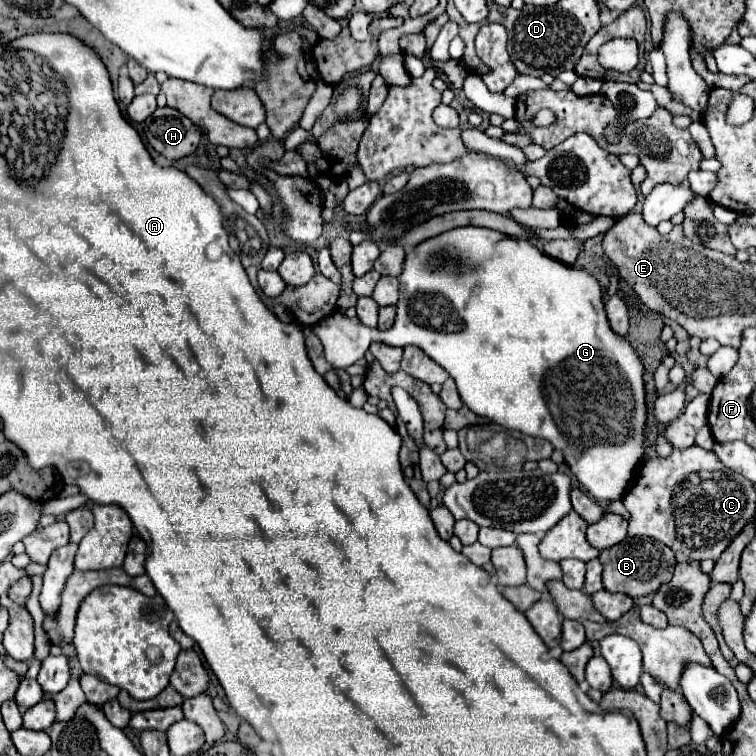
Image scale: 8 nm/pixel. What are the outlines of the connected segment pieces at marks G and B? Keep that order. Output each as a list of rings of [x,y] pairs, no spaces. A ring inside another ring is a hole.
[[[458,227],[458,229],[450,229],[438,237],[426,239],[420,245],[416,245],[404,261],[404,271],[400,273],[398,281],[400,281],[400,299],[398,299],[398,315],[394,325],[388,331],[380,331],[378,328],[364,327],[360,325],[358,319],[348,319],[344,313],[334,313],[330,317],[326,317],[322,323],[314,325],[314,333],[320,337],[322,345],[324,345],[324,353],[326,353],[326,361],[334,367],[334,369],[346,369],[350,365],[354,365],[358,359],[364,357],[364,353],[368,351],[368,345],[372,341],[382,341],[386,345],[392,347],[406,347],[406,345],[416,345],[420,347],[428,357],[432,357],[440,367],[444,367],[450,377],[456,381],[458,393],[464,401],[464,405],[468,405],[470,411],[474,411],[476,415],[488,417],[490,421],[512,429],[512,431],[520,431],[524,435],[532,435],[532,437],[542,437],[548,439],[556,449],[560,449],[566,457],[566,465],[572,469],[572,473],[576,475],[576,479],[584,485],[584,489],[596,499],[596,501],[616,501],[622,499],[622,495],[626,493],[626,489],[630,487],[634,473],[638,471],[640,461],[646,457],[646,445],[644,445],[644,423],[646,423],[646,401],[644,401],[644,379],[642,379],[642,363],[636,355],[636,351],[632,349],[632,345],[624,339],[618,337],[606,319],[604,313],[604,303],[602,303],[602,289],[598,285],[598,281],[588,275],[586,271],[578,271],[574,267],[566,267],[564,263],[544,255],[538,247],[534,247],[530,241],[520,239],[518,245],[510,245],[508,237],[492,231],[492,229],[484,229],[484,227]],[[482,259],[492,259],[492,263],[486,269],[486,275],[480,275],[480,263]]]
[[[626,537],[618,545],[604,549],[598,559],[604,567],[604,573],[602,573],[604,589],[612,593],[620,591],[630,597],[650,595],[658,591],[660,585],[672,579],[674,565],[676,565],[672,549],[668,549],[664,543],[658,543],[656,539],[650,539],[650,537]]]

